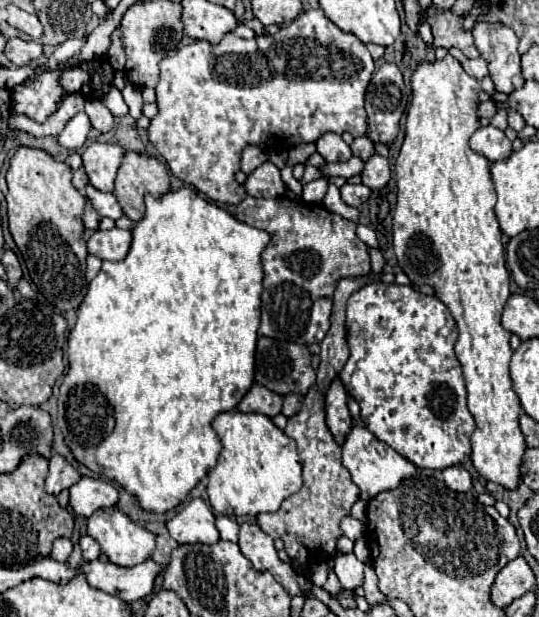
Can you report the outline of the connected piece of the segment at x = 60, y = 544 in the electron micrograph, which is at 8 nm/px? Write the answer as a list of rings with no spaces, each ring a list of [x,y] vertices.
[[[61,537],[61,539],[57,539],[57,541],[53,543],[51,557],[53,557],[53,559],[57,559],[57,561],[65,561],[65,559],[71,555],[71,551],[73,551],[71,541],[69,541],[69,539],[65,539],[65,537]]]

